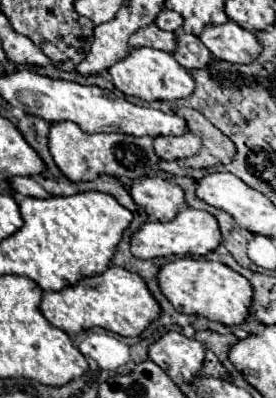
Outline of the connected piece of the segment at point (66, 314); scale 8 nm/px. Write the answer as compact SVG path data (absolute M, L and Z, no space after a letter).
M111 265L105 273L97 277L87 277L79 281L77 287L43 293L41 311L51 325L75 335L93 327L101 327L123 337L137 337L155 319L161 317L161 307L149 293L143 277L115 265Z

